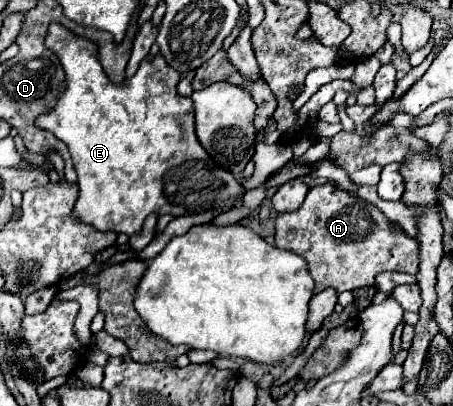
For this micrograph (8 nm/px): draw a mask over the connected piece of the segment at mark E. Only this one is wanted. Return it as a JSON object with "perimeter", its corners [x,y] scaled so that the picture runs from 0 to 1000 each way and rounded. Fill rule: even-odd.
{"perimeter":[[[113,54],[113,64],[108,64],[108,74],[104,74],[104,89],[99,89],[99,113],[113,123],[113,128],[121,128],[121,138],[130,143],[130,153],[135,153],[135,163],[139,163],[139,172],[143,172],[143,202],[148,202],[148,217],[143,217],[143,227],[130,236],[130,246],[121,251],[121,261],[113,266],[113,271],[104,271],[104,276],[95,276],[82,296],[77,296],[77,305],[82,305],[82,315],[91,315],[91,320],[108,320],[121,340],[130,340],[148,365],[152,365],[152,374],[157,374],[157,394],[161,394],[161,414],[166,414],[166,424],[170,424],[170,433],[174,433],[174,443],[170,443],[170,458],[174,458],[174,493],[170,493],[170,502],[166,502],[166,532],[174,532],[174,542],[179,547],[188,547],[188,552],[201,552],[205,562],[214,562],[214,567],[249,567],[249,571],[276,571],[280,581],[289,581],[289,576],[302,576],[302,571],[311,571],[311,557],[316,557],[316,542],[333,527],[333,522],[347,522],[351,532],[360,532],[360,527],[382,527],[382,532],[395,532],[395,527],[430,527],[430,522],[444,522],[444,517],[466,517],[466,512],[475,512],[475,507],[483,507],[483,502],[492,502],[501,488],[510,488],[510,483],[528,483],[532,473],[536,473],[536,458],[532,458],[532,448],[506,424],[506,419],[497,419],[497,414],[488,414],[488,409],[479,409],[470,394],[466,394],[466,384],[453,374],[453,365],[439,355],[439,345],[435,345],[435,335],[430,335],[430,300],[426,300],[426,251],[422,251],[422,241],[408,241],[408,236],[395,236],[391,232],[391,207],[395,207],[395,177],[391,172],[382,172],[364,148],[360,148],[360,138],[355,133],[347,133],[347,138],[325,138],[311,158],[307,158],[307,172],[289,187],[289,192],[280,192],[280,197],[272,197],[272,207],[249,207],[241,192],[236,192],[236,182],[227,177],[227,167],[223,167],[223,158],[219,158],[219,143],[214,143],[214,103],[205,103],[205,99],[196,99],[196,94],[183,94],[183,89],[166,89],[157,74],[148,74],[139,59],[130,59],[130,54]]]}

